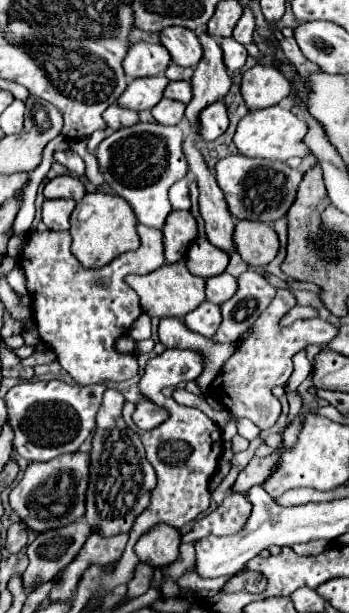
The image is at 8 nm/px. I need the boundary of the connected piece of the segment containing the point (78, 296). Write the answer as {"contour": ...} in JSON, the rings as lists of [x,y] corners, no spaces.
{"contour":[[[138,225],[138,235],[142,245],[136,251],[122,253],[108,265],[100,269],[90,269],[84,267],[70,251],[72,237],[70,231],[34,231],[28,235],[24,249],[20,253],[18,265],[22,267],[26,275],[26,287],[32,297],[32,311],[34,311],[34,321],[40,333],[40,339],[56,353],[58,363],[64,367],[64,371],[78,383],[78,385],[94,385],[102,381],[128,381],[134,379],[140,371],[138,359],[132,353],[118,353],[114,343],[120,335],[124,335],[130,325],[142,315],[140,305],[138,305],[138,295],[124,283],[124,277],[134,273],[134,275],[144,275],[150,271],[156,271],[158,267],[164,265],[164,245],[162,245],[162,231],[150,229],[146,225]]]}

